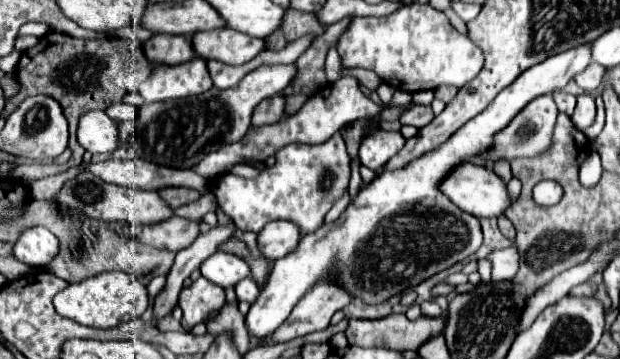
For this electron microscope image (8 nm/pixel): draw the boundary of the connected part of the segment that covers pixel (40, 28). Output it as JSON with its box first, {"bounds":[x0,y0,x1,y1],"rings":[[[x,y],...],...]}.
{"bounds":[19,23,49,37],"rings":[[[25,23],[19,31],[19,35],[35,35],[35,37],[43,37],[47,33],[49,25],[45,23]]]}

